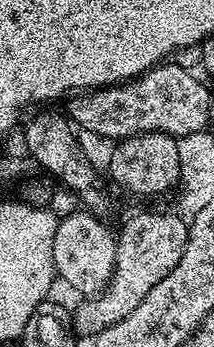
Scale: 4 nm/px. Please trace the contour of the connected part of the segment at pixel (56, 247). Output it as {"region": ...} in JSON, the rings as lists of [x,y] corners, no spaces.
{"region":[[[88,211],[80,212],[69,213],[58,220],[53,240],[53,268],[60,280],[62,277],[75,292],[82,293],[82,298],[88,299],[103,292],[113,278],[117,238],[102,218]]]}

